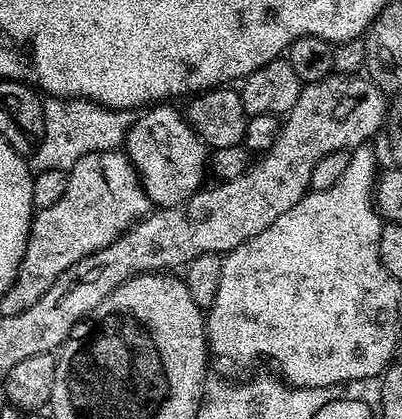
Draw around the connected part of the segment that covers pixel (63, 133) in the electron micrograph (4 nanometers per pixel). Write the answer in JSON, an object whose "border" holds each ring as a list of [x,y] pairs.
{"border":[[[54,98],[45,102],[45,131],[39,148],[31,155],[31,162],[38,171],[59,169],[68,170],[83,156],[91,156],[91,152],[107,152],[116,150],[122,145],[127,132],[133,127],[135,114],[131,110],[108,110],[97,102],[88,102],[85,98]]]}

